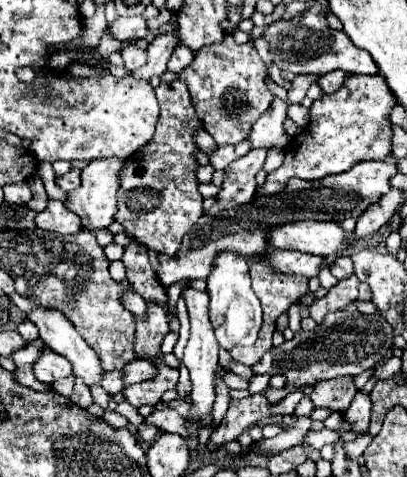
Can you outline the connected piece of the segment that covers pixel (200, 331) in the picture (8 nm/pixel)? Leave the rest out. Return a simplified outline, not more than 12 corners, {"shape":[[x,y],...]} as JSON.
{"shape":[[186,288],[192,416],[212,412],[218,342],[208,292]]}

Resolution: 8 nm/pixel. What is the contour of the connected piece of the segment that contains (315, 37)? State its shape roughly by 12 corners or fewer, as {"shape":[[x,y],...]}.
{"shape":[[310,12],[272,22],[274,62],[294,74],[376,74],[368,52]]}

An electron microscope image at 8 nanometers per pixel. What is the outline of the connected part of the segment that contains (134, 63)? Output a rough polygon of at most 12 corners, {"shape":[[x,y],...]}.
{"shape":[[128,46],[124,64],[126,70],[144,66],[146,50]]}

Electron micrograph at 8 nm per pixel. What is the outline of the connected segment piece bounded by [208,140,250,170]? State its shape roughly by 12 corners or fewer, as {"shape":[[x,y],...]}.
{"shape":[[250,144],[218,146],[208,158],[216,170],[246,156]]}

